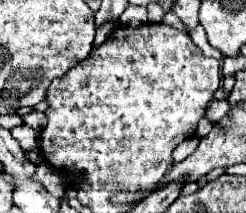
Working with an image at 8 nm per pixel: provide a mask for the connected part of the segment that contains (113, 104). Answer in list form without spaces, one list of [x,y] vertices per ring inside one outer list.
[[[145,23],[137,29],[127,29],[127,27],[119,27],[117,31],[113,31],[105,43],[99,49],[93,49],[91,55],[71,67],[71,71],[67,71],[63,77],[53,79],[51,87],[47,89],[47,101],[49,101],[49,109],[45,111],[49,123],[47,127],[41,131],[41,153],[45,157],[45,161],[49,161],[55,169],[71,169],[75,173],[75,181],[73,187],[75,189],[107,189],[109,193],[113,191],[147,191],[147,189],[155,189],[155,185],[163,179],[163,175],[169,171],[169,167],[173,165],[171,161],[171,151],[185,139],[189,139],[191,135],[195,135],[197,123],[199,119],[205,115],[205,107],[207,103],[213,99],[213,93],[221,87],[221,61],[213,59],[213,57],[205,57],[201,53],[201,49],[193,43],[193,39],[189,37],[187,31],[179,31],[171,25],[165,23]]]

